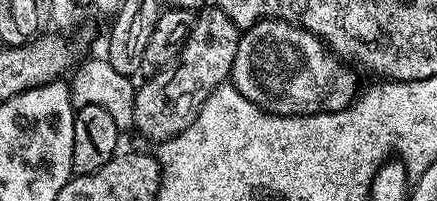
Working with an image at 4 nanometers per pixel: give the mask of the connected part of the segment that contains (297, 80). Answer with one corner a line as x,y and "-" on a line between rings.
268,18
257,21
240,35
229,80
249,102
266,112
308,116
314,112
336,112
356,99
354,74
312,32
288,20

